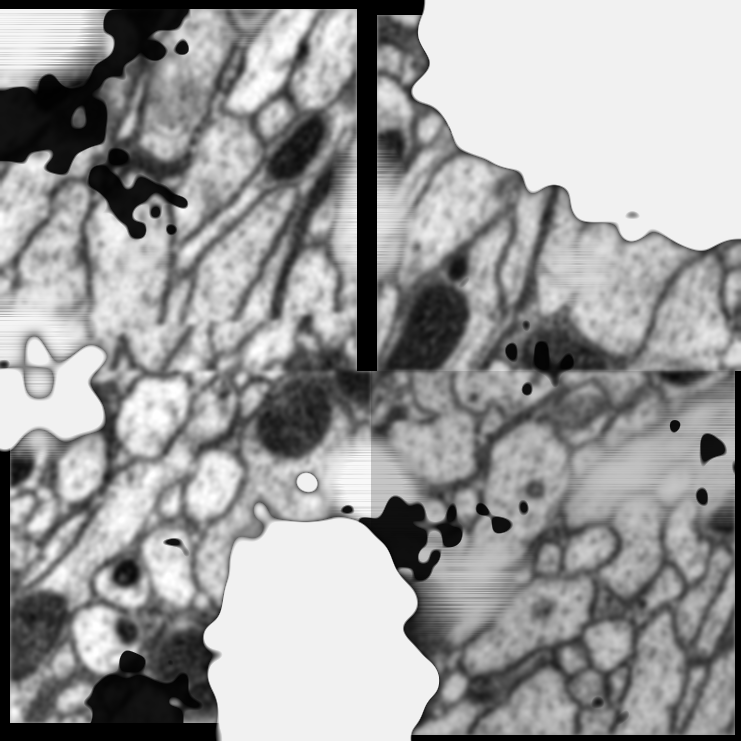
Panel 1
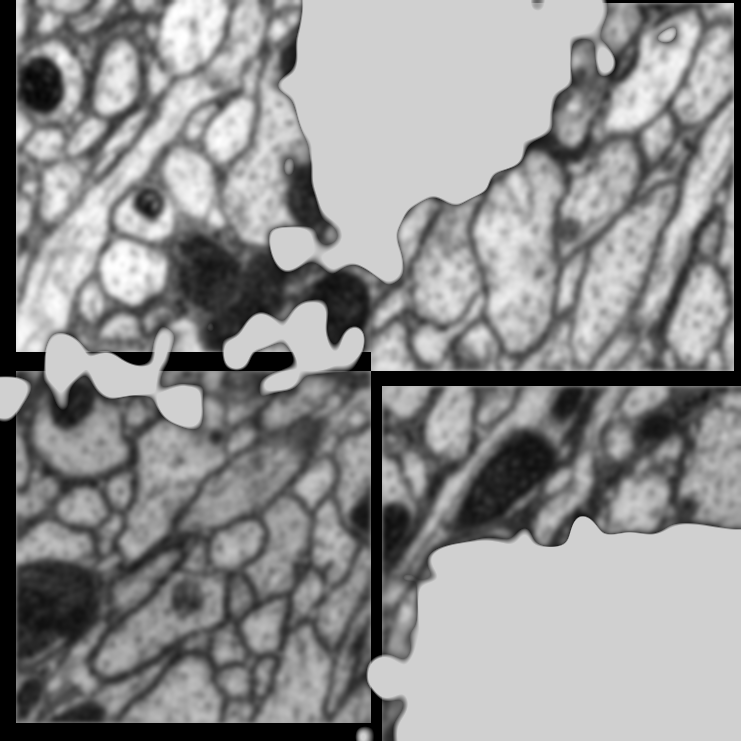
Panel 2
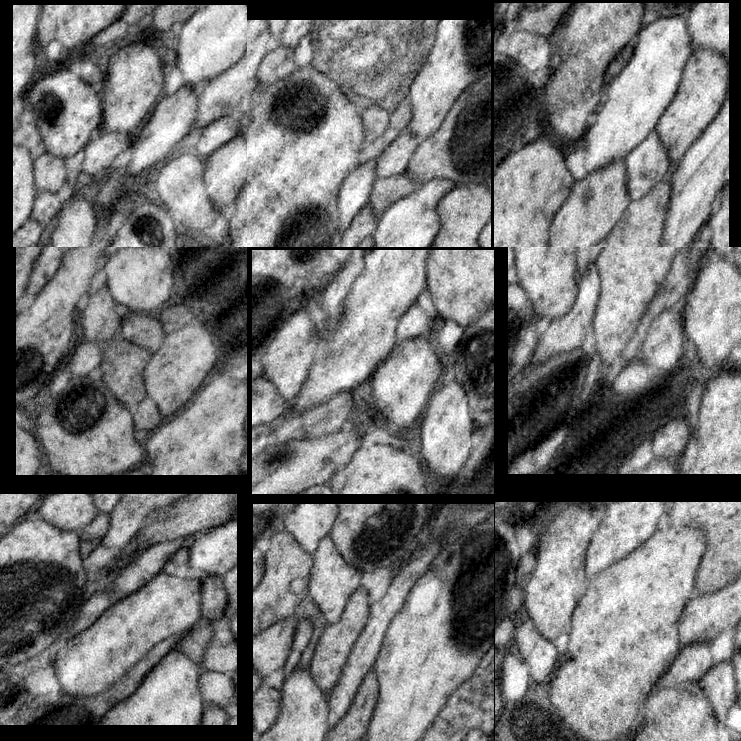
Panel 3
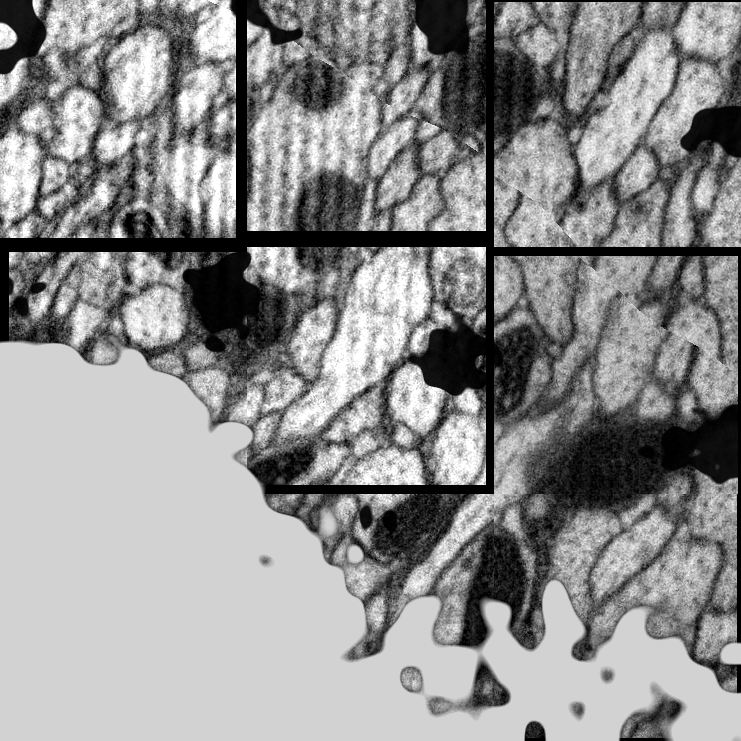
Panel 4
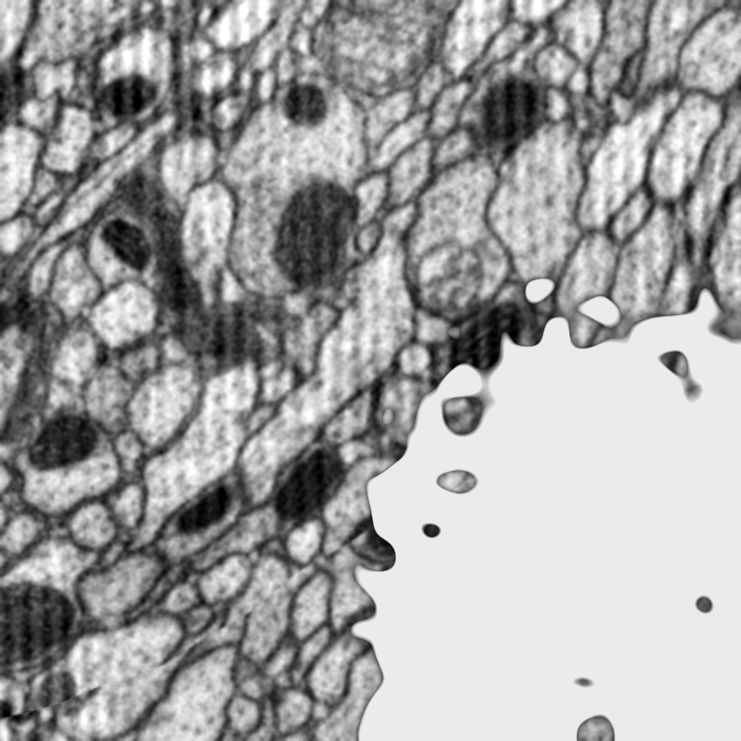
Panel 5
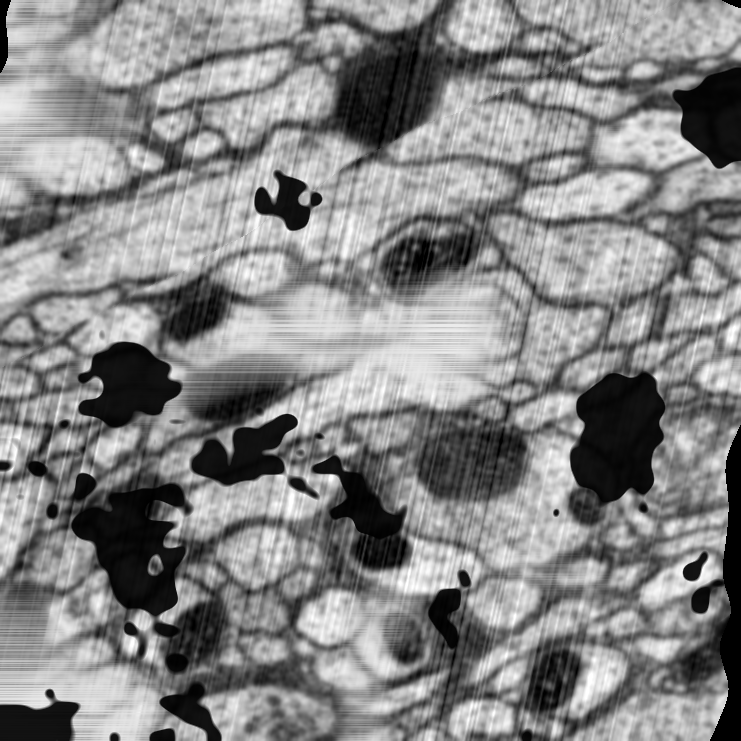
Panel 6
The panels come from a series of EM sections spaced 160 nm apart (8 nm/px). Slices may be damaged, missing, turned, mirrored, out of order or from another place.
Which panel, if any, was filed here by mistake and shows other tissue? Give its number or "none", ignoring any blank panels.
none

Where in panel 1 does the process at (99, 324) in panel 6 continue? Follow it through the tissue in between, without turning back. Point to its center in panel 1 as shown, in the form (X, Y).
(685, 548)

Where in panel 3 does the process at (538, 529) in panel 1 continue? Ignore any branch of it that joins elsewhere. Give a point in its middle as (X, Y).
(191, 457)

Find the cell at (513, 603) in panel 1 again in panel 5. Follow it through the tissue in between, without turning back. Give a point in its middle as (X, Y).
(104, 693)

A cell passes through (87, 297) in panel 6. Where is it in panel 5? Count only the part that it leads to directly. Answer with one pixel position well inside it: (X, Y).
(328, 682)

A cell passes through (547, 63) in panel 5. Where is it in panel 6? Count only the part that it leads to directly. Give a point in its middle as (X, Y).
(708, 278)

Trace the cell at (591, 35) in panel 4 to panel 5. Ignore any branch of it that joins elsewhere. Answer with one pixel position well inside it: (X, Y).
(618, 62)

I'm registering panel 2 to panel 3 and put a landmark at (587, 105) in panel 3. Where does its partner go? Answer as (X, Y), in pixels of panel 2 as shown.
(592, 106)

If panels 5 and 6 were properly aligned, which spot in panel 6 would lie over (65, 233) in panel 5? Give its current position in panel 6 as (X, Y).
(397, 703)

